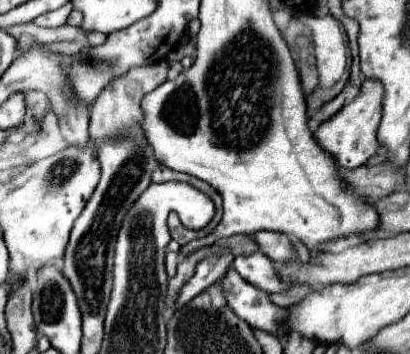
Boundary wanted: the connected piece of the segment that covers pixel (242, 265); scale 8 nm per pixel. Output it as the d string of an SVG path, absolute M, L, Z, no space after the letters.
M254 252L250 256L238 256L234 258L234 270L252 286L260 286L264 292L280 292L286 290L288 284L284 284L276 270L274 262L270 262L262 252Z

